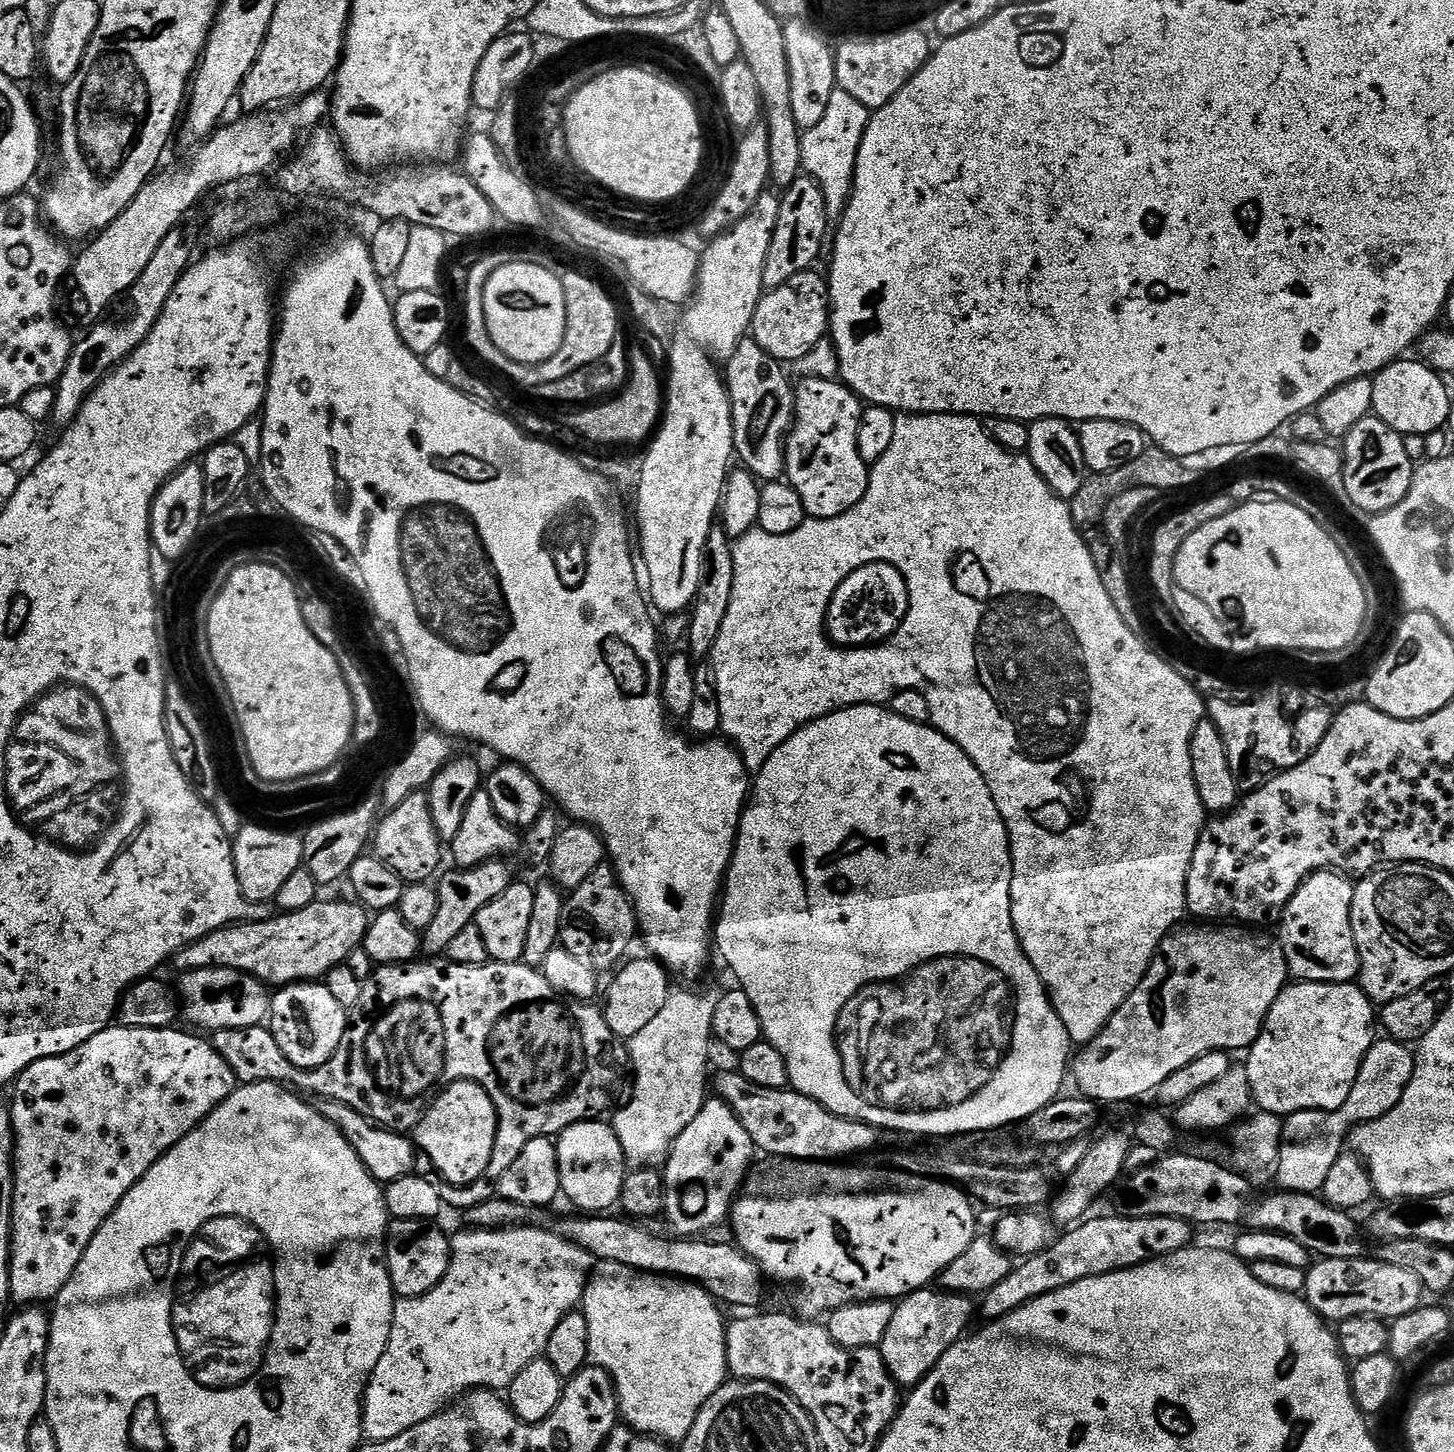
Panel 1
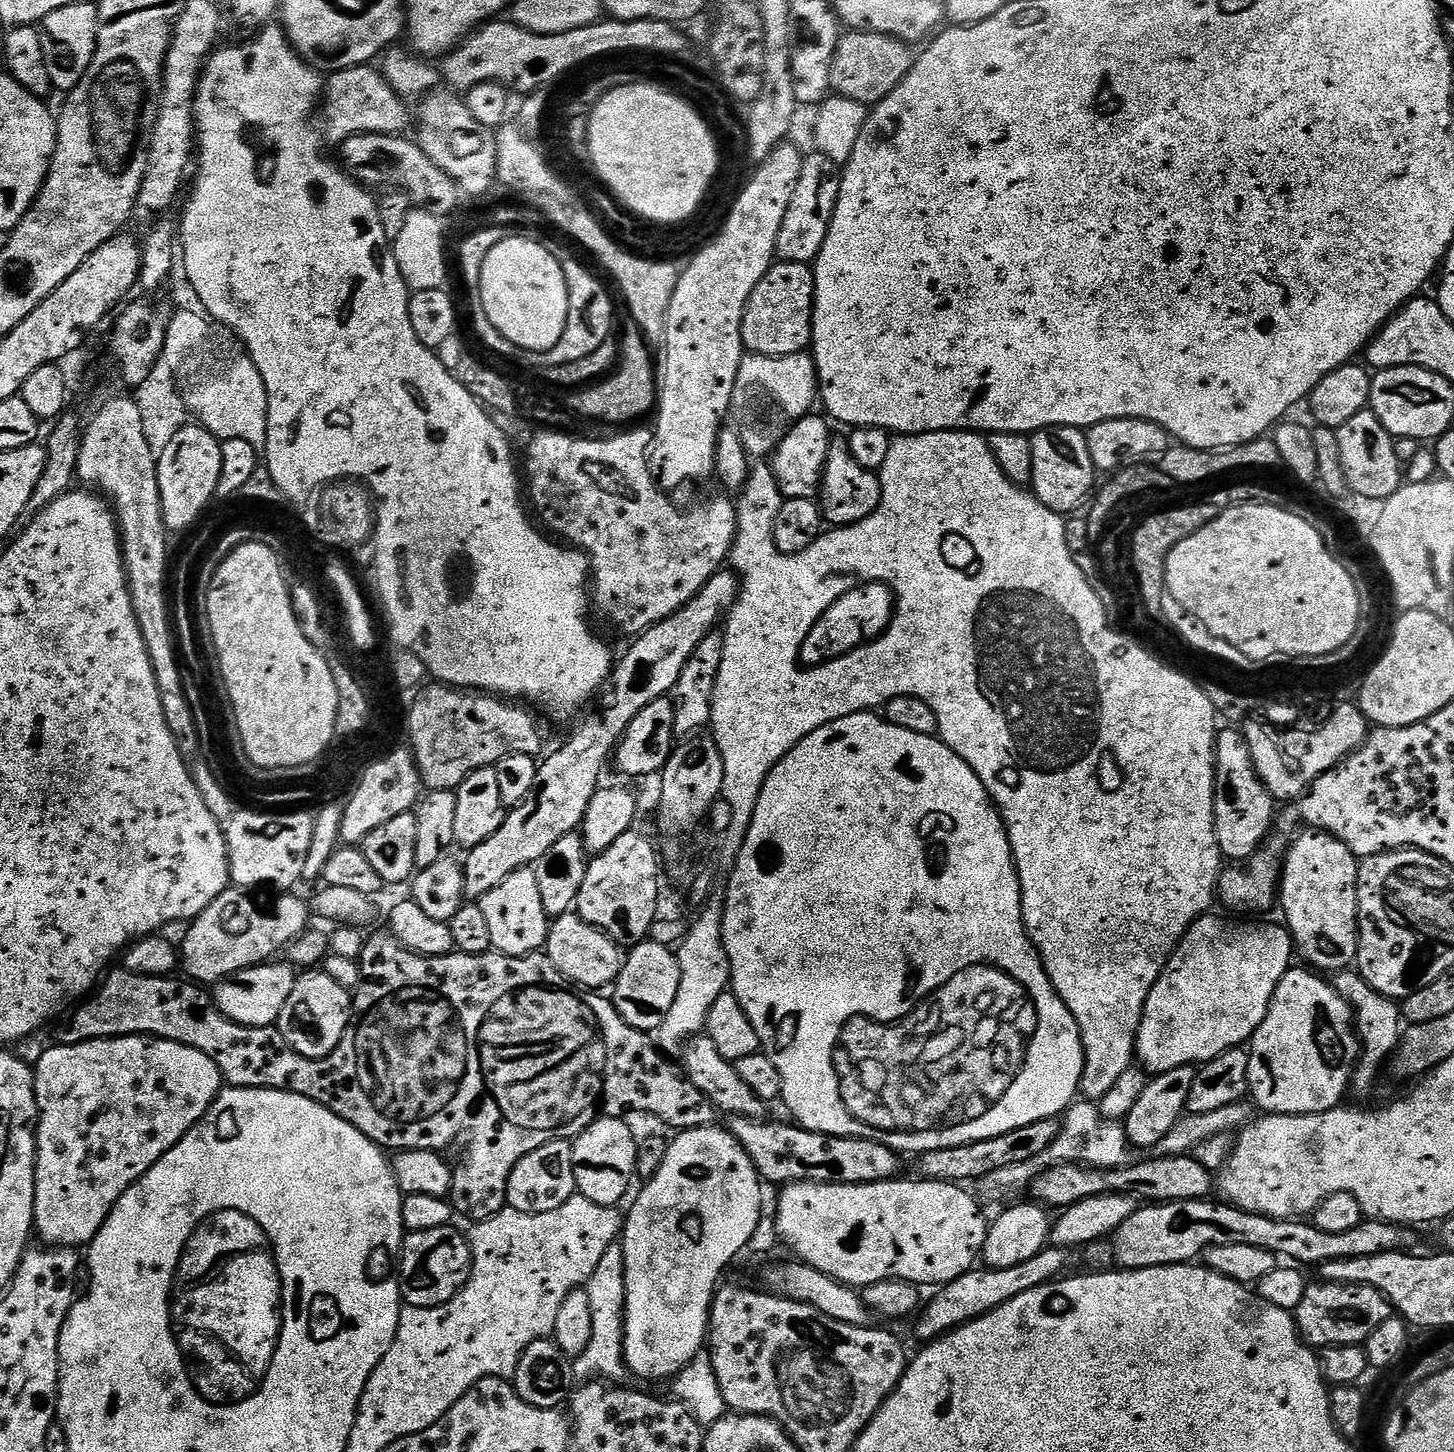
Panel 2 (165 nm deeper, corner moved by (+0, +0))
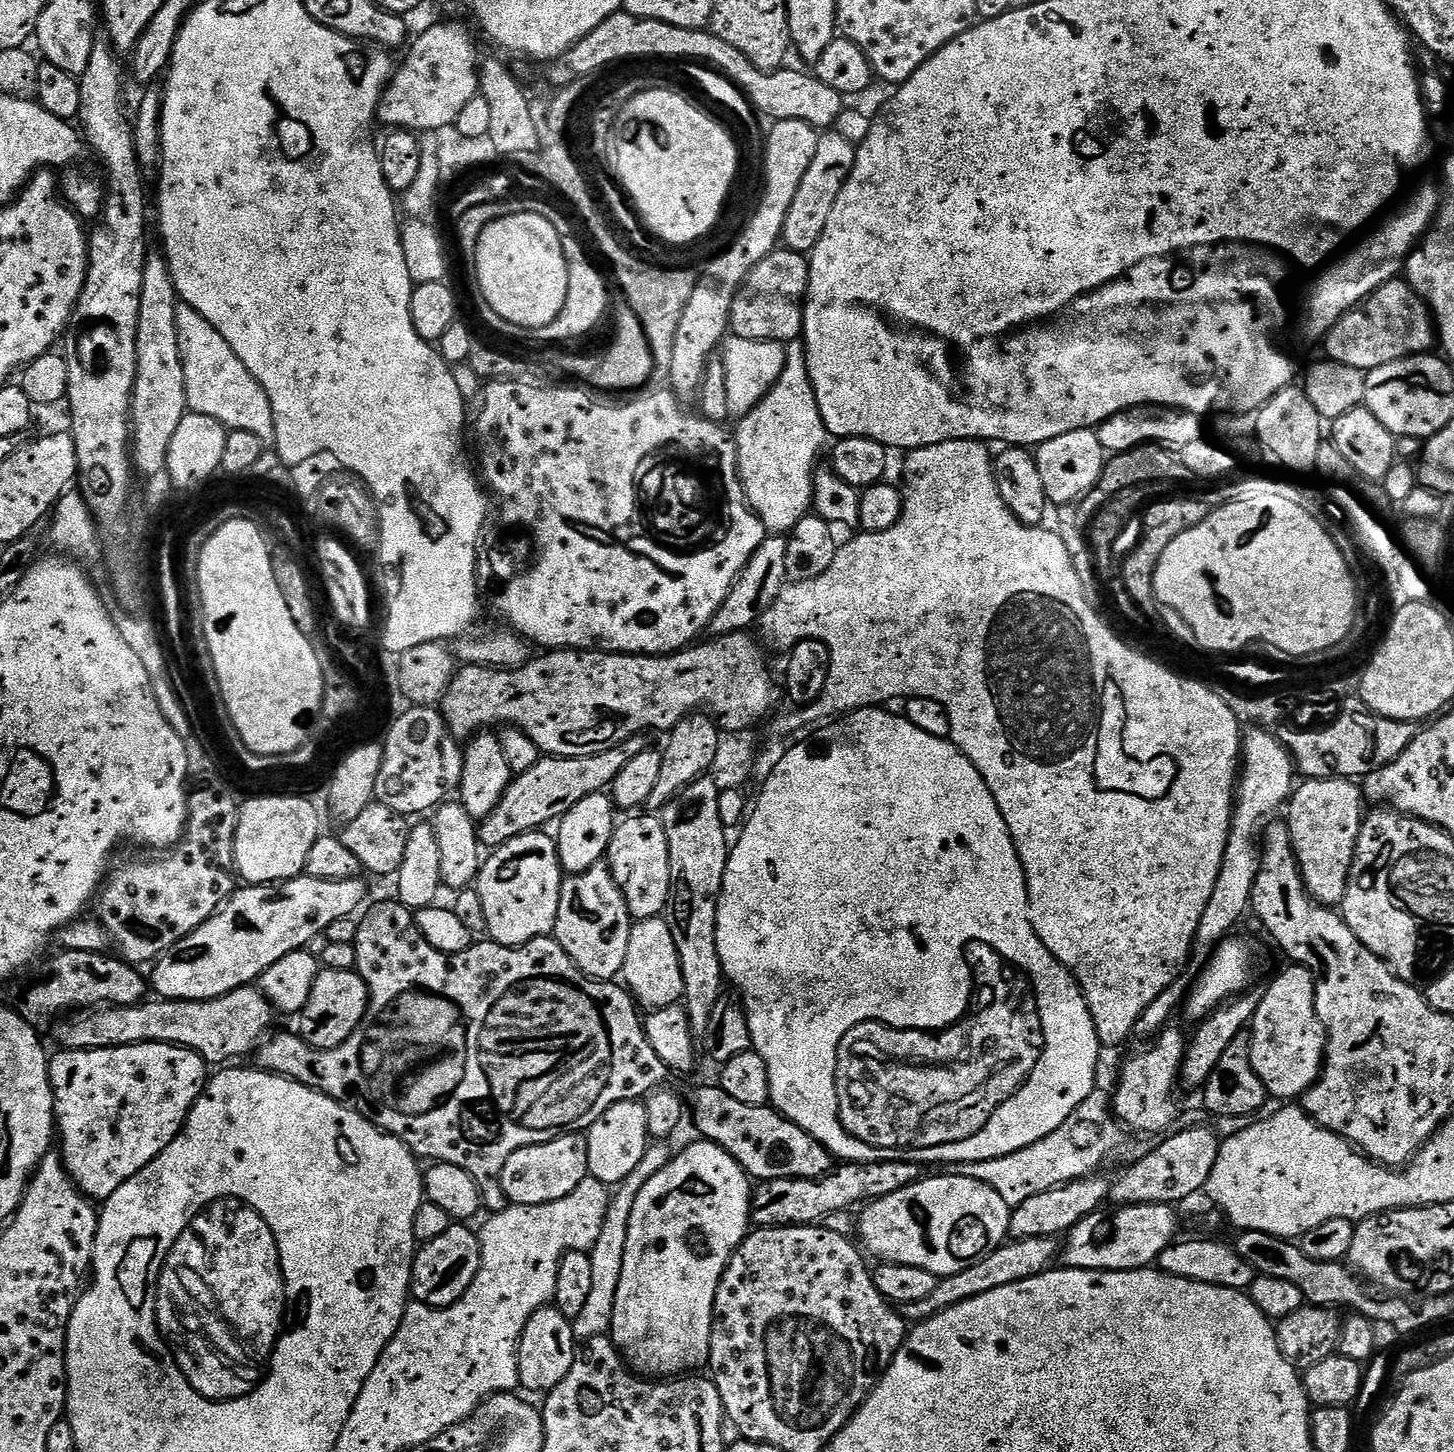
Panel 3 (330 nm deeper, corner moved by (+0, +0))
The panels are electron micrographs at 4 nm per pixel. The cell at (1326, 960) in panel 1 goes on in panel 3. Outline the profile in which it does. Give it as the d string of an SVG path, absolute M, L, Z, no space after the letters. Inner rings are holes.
M1348 778L1338 780L1304 780L1295 785L1291 800L1286 805L1288 812L1288 832L1286 839L1292 844L1296 860L1300 864L1300 873L1307 890L1317 904L1325 906L1343 905L1348 871L1354 862L1356 843L1362 823L1362 788L1359 783Z

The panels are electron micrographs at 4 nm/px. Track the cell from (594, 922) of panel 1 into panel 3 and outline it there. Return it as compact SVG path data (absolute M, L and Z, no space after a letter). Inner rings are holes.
M632 814L629 820L621 819L612 831L606 863L612 872L618 890L622 890L622 898L626 902L633 921L657 919L667 909L670 898L670 846L666 838L666 830L662 826L659 815Z

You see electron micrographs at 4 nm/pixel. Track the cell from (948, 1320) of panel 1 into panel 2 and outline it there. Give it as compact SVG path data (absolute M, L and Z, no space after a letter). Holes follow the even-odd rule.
M1049 1246L1038 1254L1034 1254L1034 1258L1030 1258L1027 1262L1018 1262L1018 1266L1006 1266L1005 1268L973 1267L971 1272L943 1285L937 1291L940 1293L929 1304L927 1301L923 1305L922 1311L915 1317L915 1319L917 1318L917 1338L920 1339L920 1342L931 1342L937 1336L944 1335L945 1332L951 1332L953 1328L968 1324L979 1316L985 1316L990 1310L1010 1302L1010 1298L1018 1298L1018 1294L1026 1294L1026 1290L1034 1290L1043 1284L1051 1284L1053 1280L1063 1277L1069 1271L1067 1268L1072 1256L1073 1253L1067 1248Z

